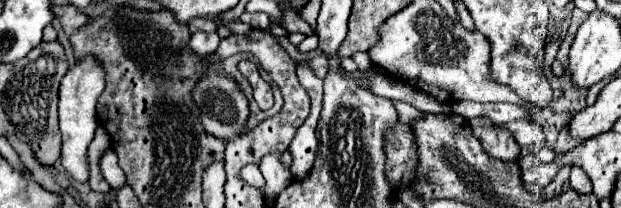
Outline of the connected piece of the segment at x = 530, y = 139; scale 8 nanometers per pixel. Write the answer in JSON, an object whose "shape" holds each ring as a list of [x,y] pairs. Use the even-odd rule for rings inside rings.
{"shape":[[[516,121],[516,123],[510,123],[510,125],[502,125],[502,127],[508,127],[514,133],[514,139],[518,141],[520,147],[544,143],[544,131],[534,121]]]}

